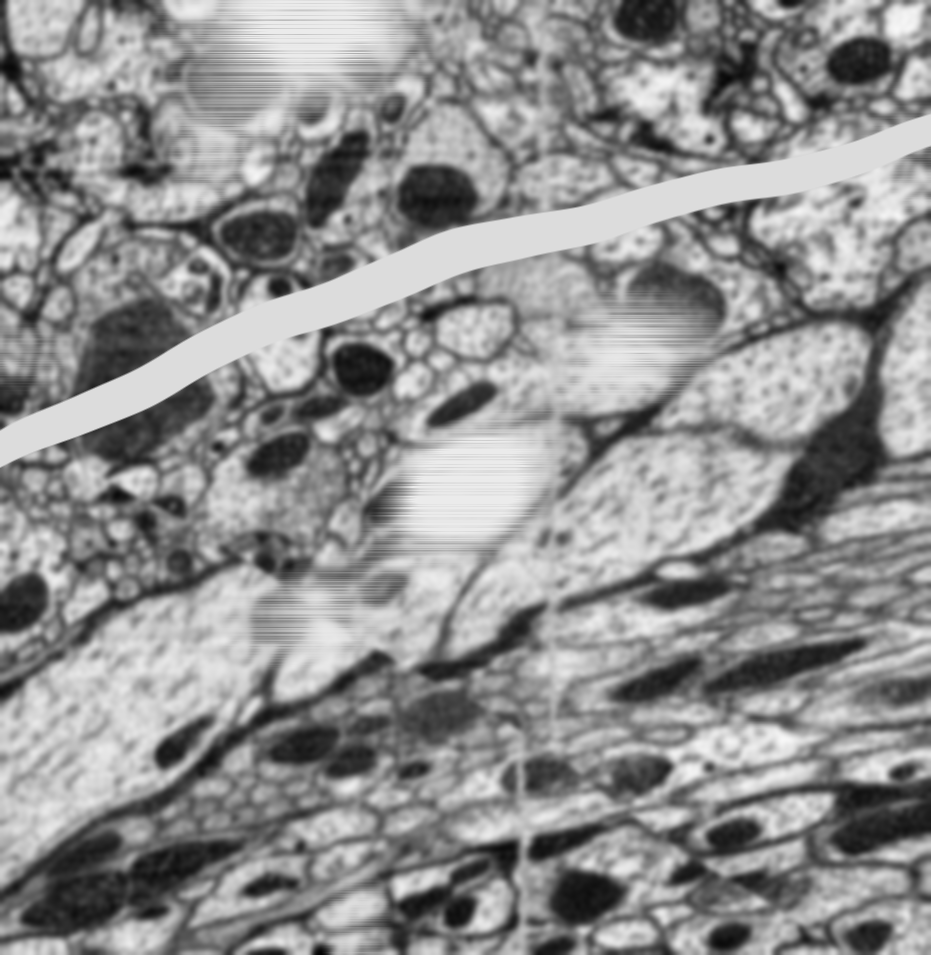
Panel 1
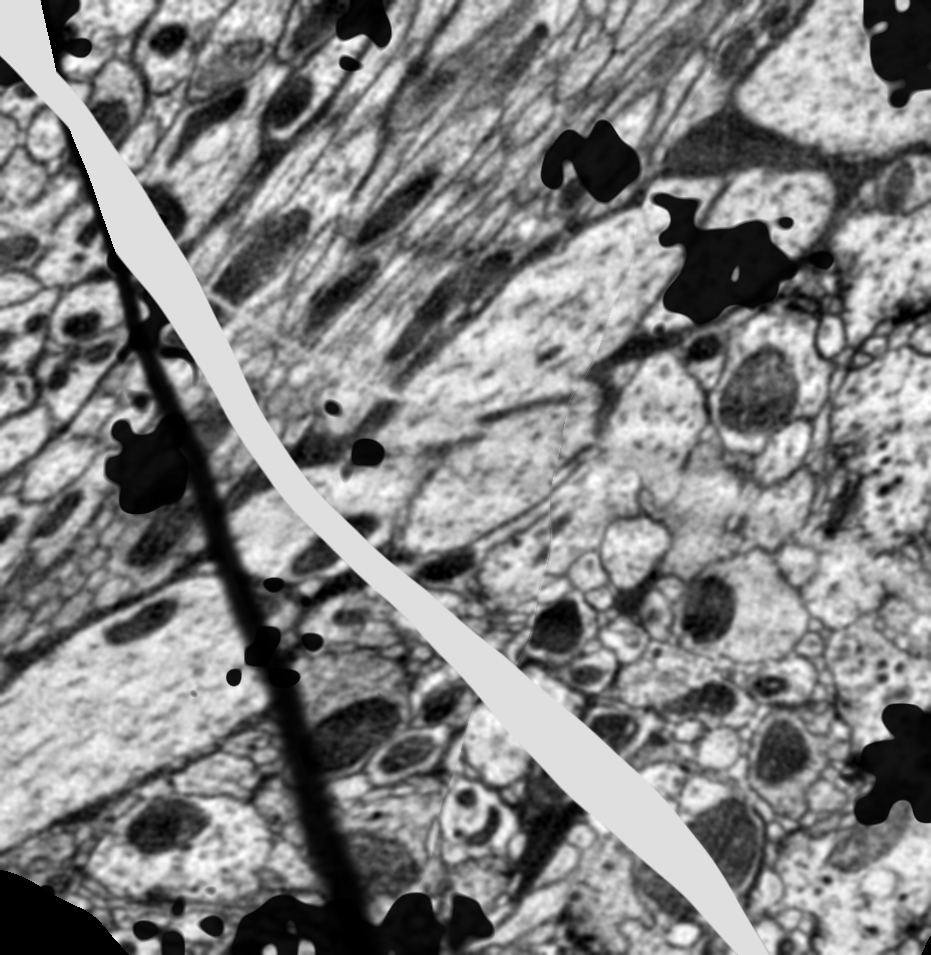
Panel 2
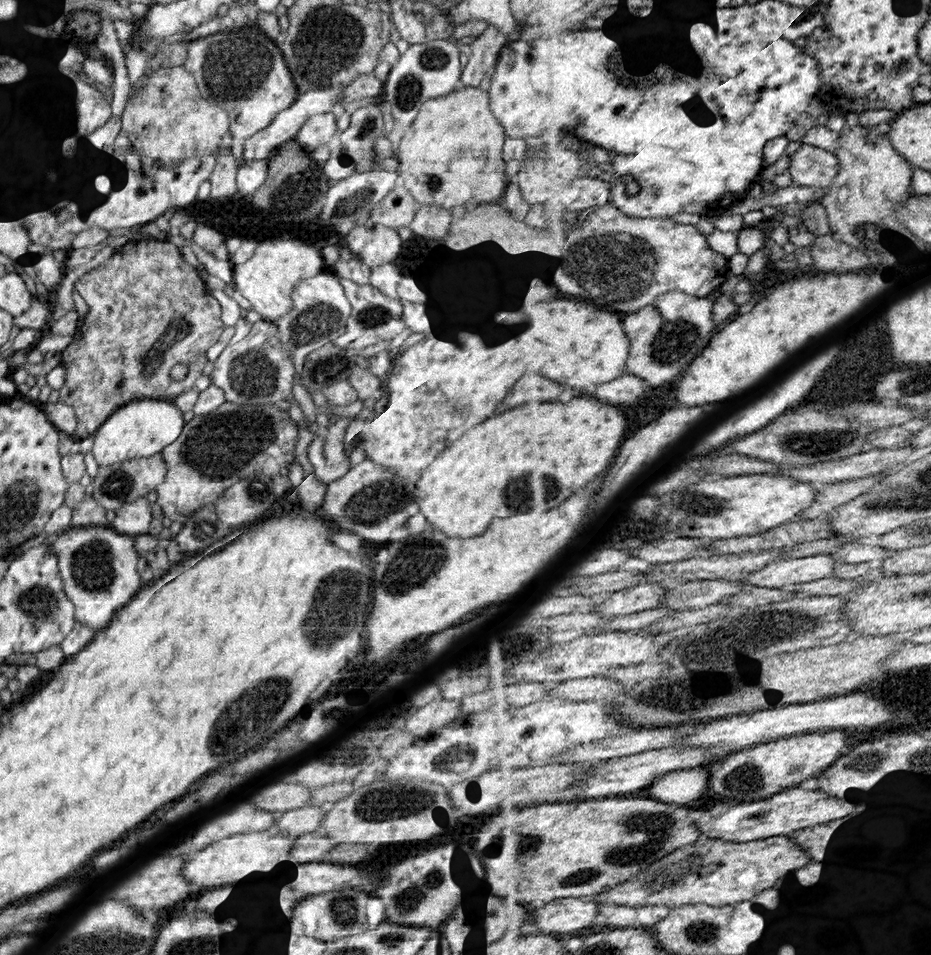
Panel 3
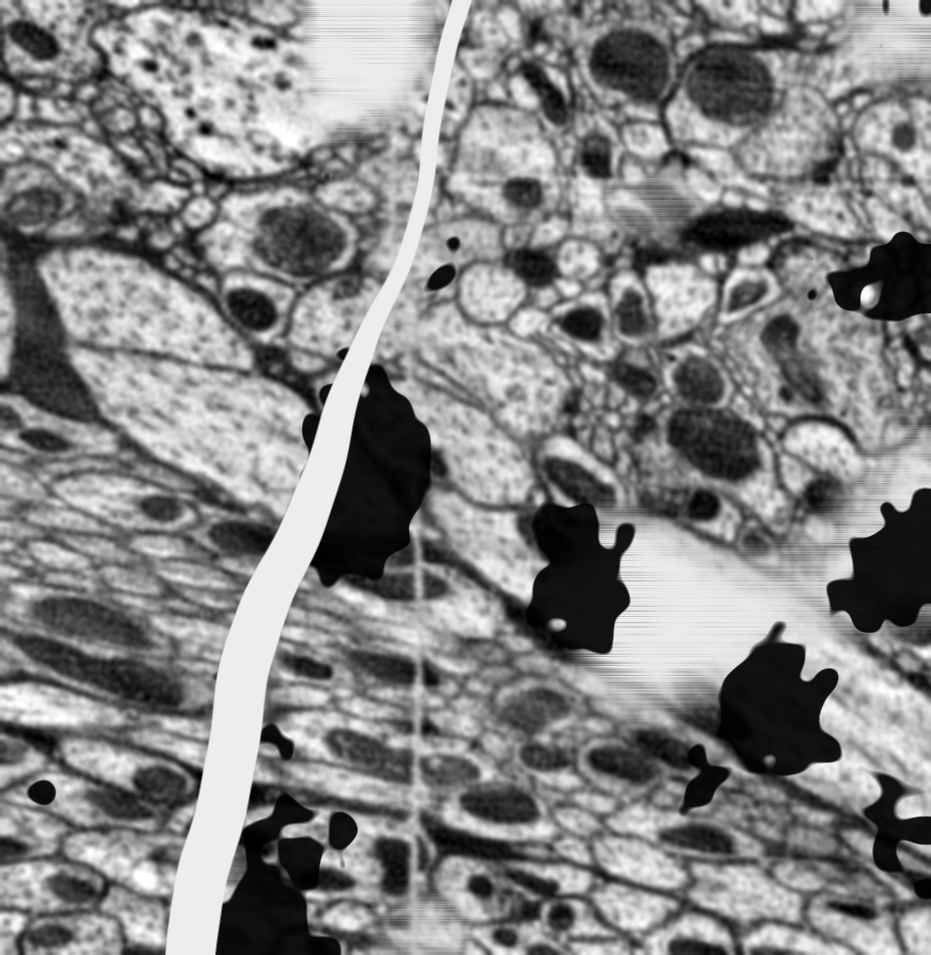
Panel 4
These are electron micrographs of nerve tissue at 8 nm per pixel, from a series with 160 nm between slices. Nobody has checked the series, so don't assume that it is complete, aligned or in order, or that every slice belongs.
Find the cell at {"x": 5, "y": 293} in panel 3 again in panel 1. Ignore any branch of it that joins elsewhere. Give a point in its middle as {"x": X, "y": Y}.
{"x": 16, "y": 289}

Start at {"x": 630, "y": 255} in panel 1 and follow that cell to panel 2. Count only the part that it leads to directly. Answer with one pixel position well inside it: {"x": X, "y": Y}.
{"x": 784, "y": 452}

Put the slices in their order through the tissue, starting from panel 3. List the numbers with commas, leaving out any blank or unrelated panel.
3, 4, 2, 1

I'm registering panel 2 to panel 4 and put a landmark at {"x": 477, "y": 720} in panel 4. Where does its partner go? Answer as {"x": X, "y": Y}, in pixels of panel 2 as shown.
{"x": 204, "y": 406}

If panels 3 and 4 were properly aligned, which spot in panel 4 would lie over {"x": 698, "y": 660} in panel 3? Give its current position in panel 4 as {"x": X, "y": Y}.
{"x": 184, "y": 655}

